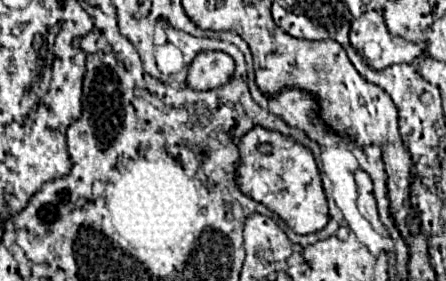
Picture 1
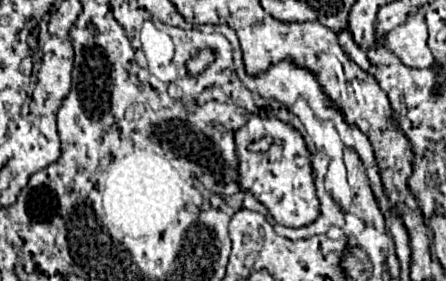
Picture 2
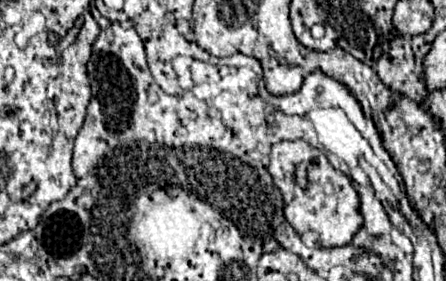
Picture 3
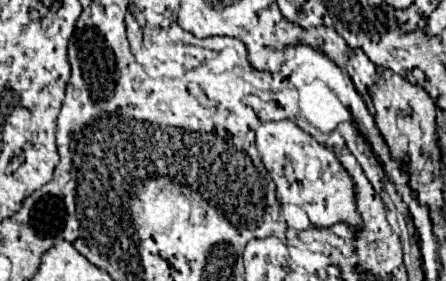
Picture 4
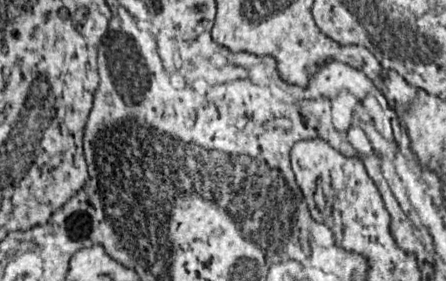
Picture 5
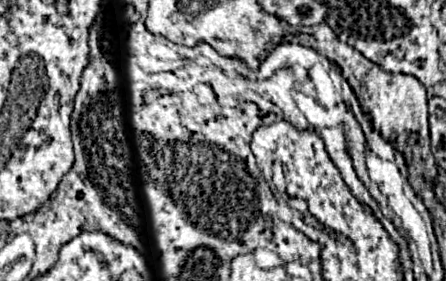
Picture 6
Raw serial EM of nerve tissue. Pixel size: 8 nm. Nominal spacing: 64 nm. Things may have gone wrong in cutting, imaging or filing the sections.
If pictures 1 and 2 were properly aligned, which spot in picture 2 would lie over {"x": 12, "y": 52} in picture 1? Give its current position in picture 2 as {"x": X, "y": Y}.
{"x": 5, "y": 40}

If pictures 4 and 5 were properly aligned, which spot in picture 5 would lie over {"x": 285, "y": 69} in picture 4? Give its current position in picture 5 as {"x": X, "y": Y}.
{"x": 316, "y": 87}

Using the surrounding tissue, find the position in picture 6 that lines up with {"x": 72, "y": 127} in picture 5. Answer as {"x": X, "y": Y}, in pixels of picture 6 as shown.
{"x": 61, "y": 110}

